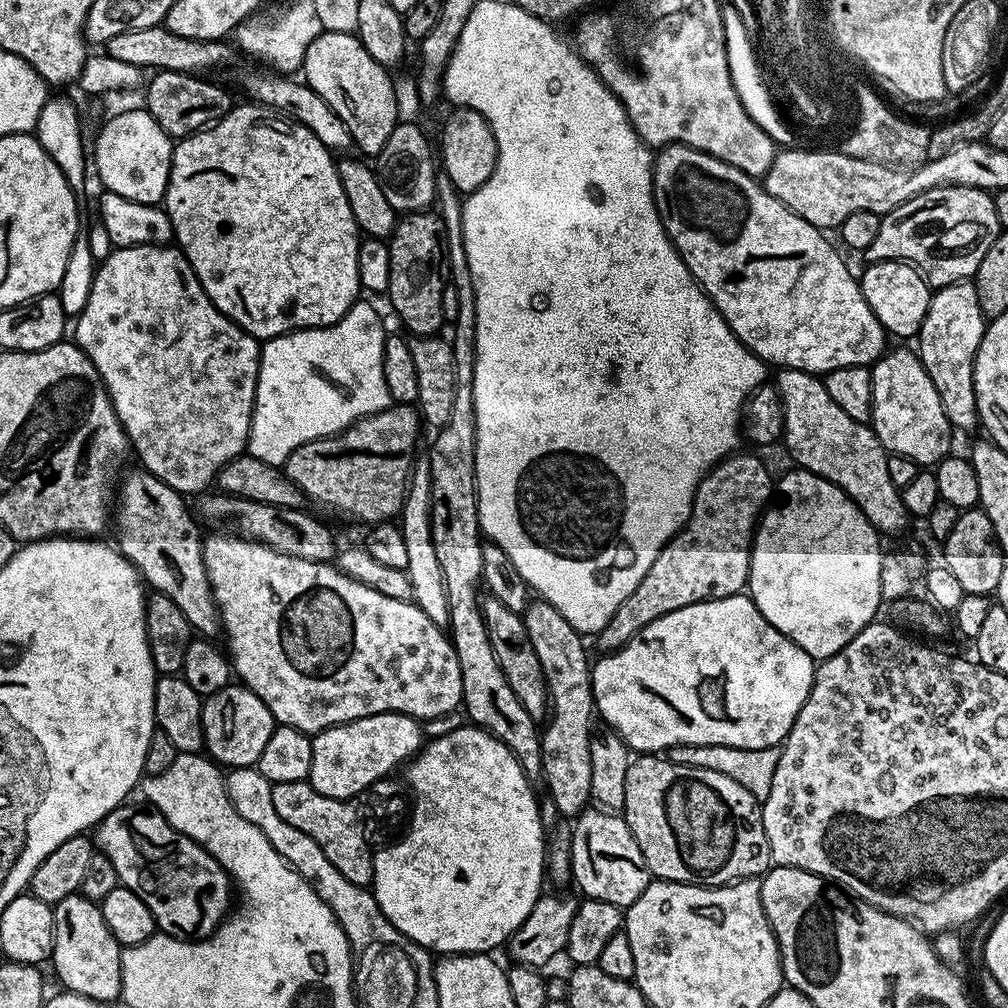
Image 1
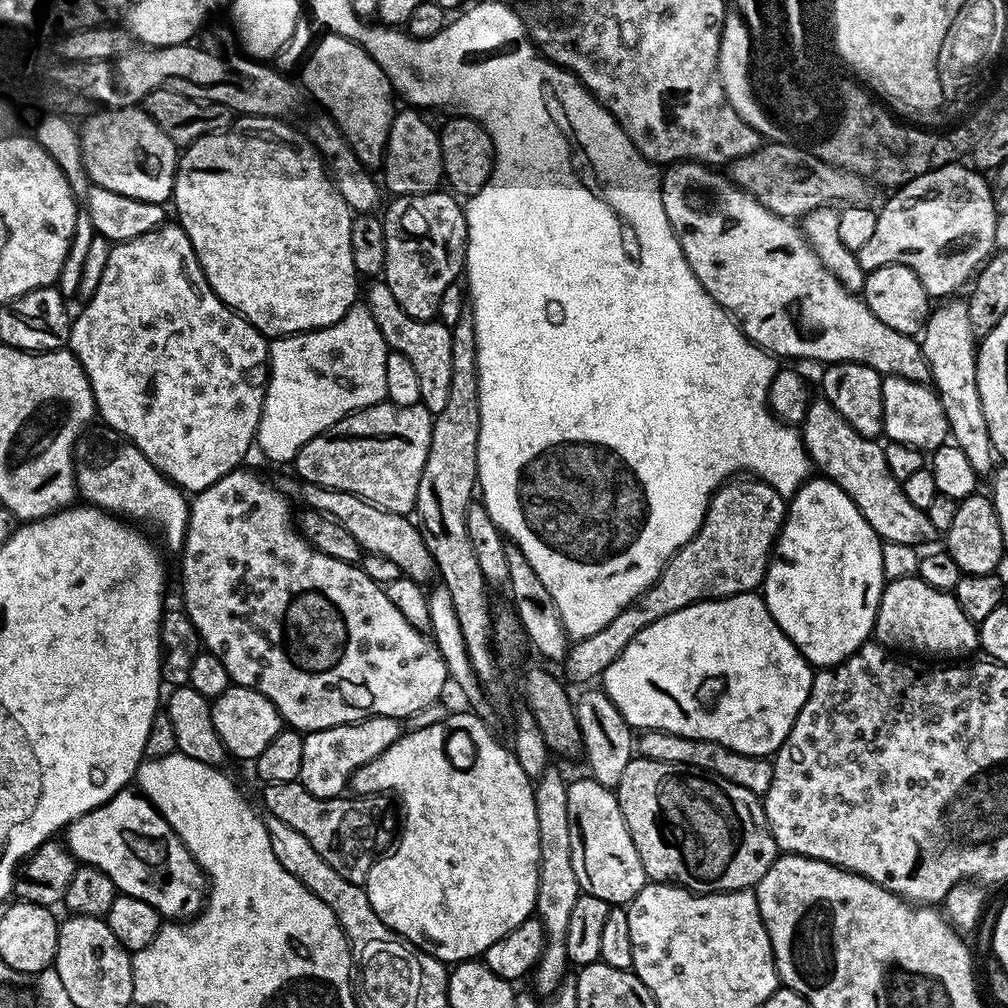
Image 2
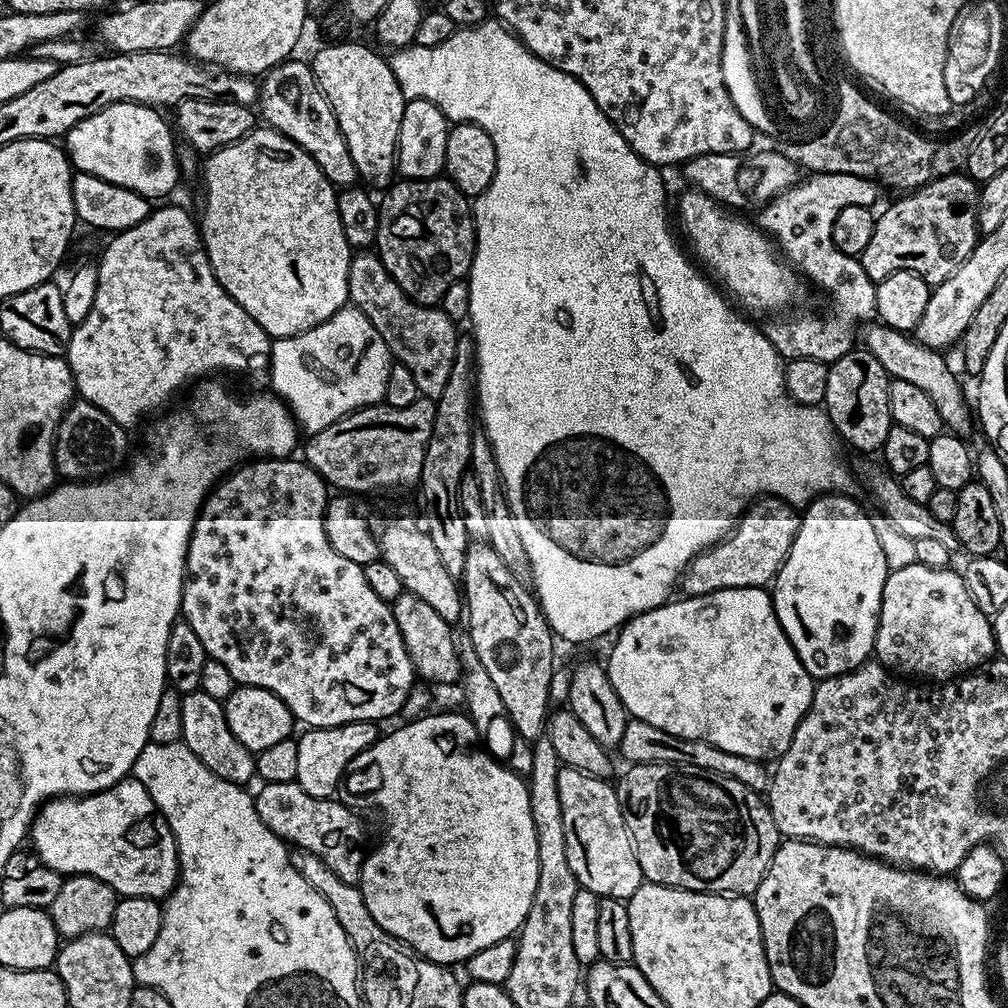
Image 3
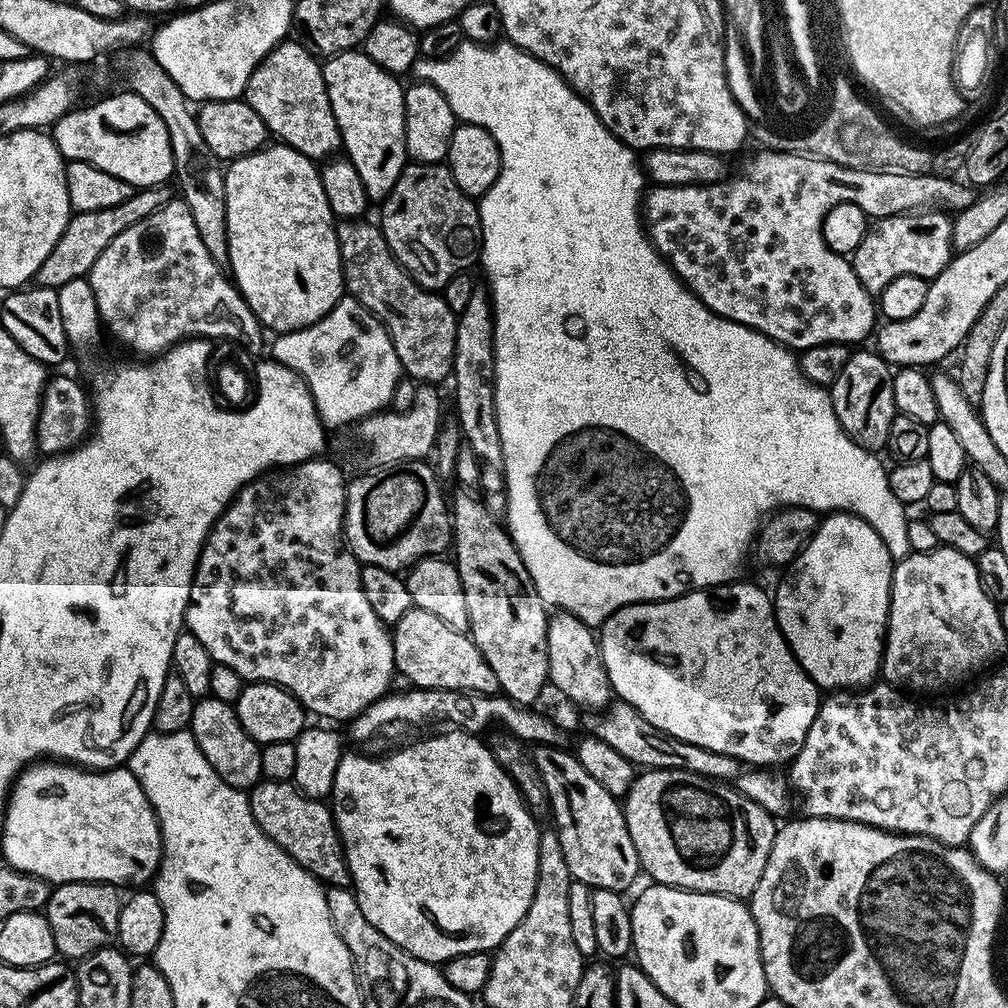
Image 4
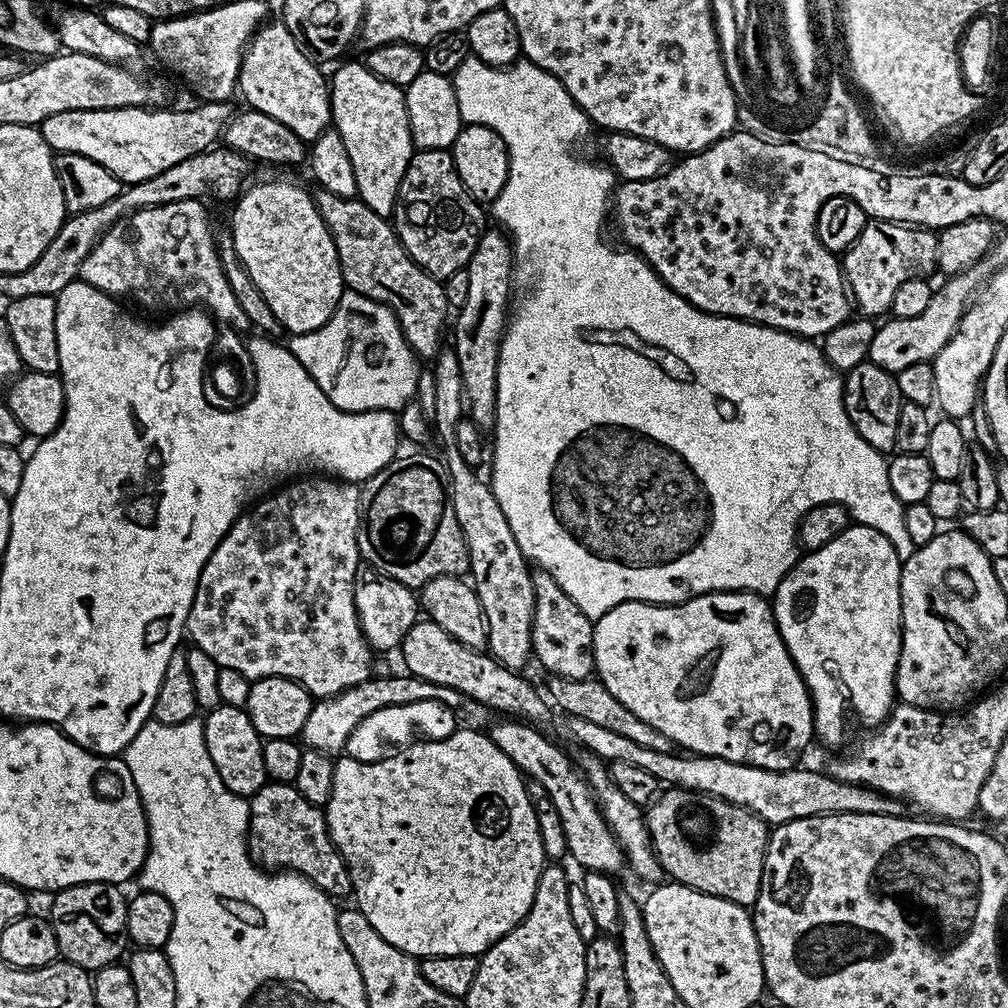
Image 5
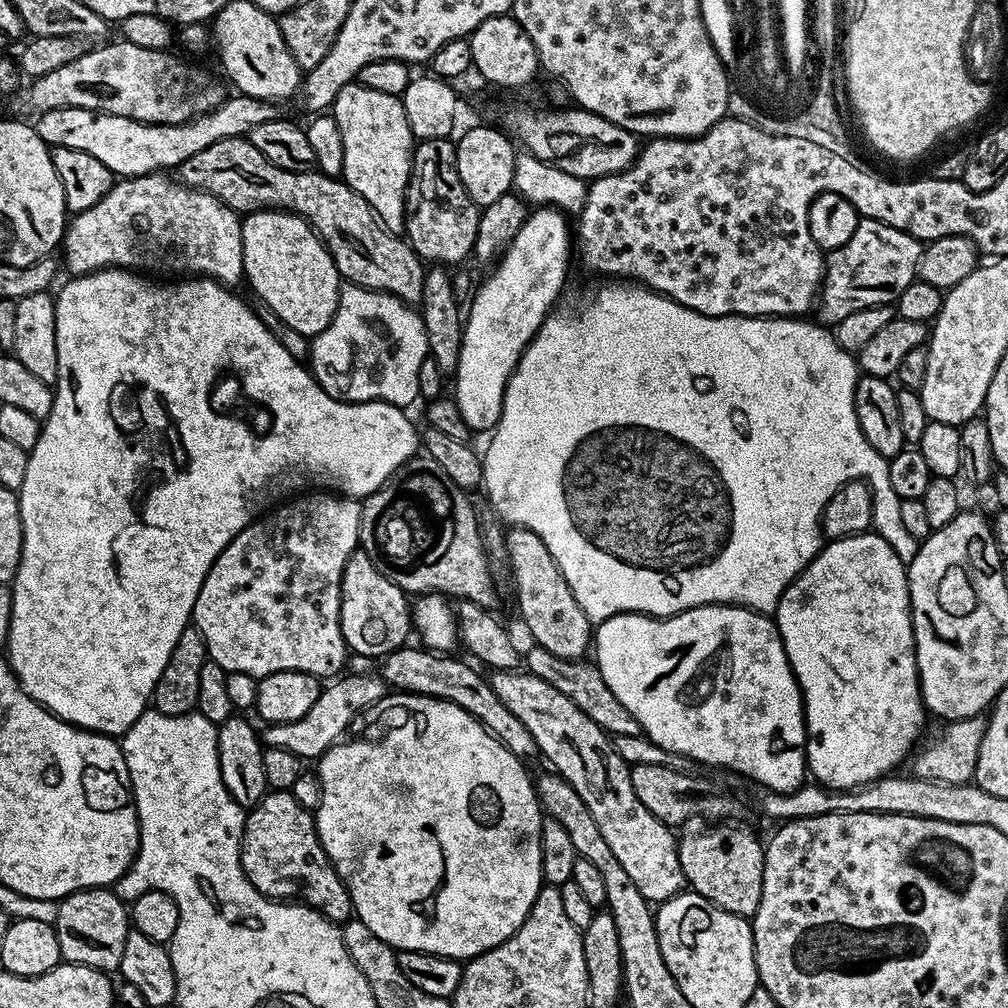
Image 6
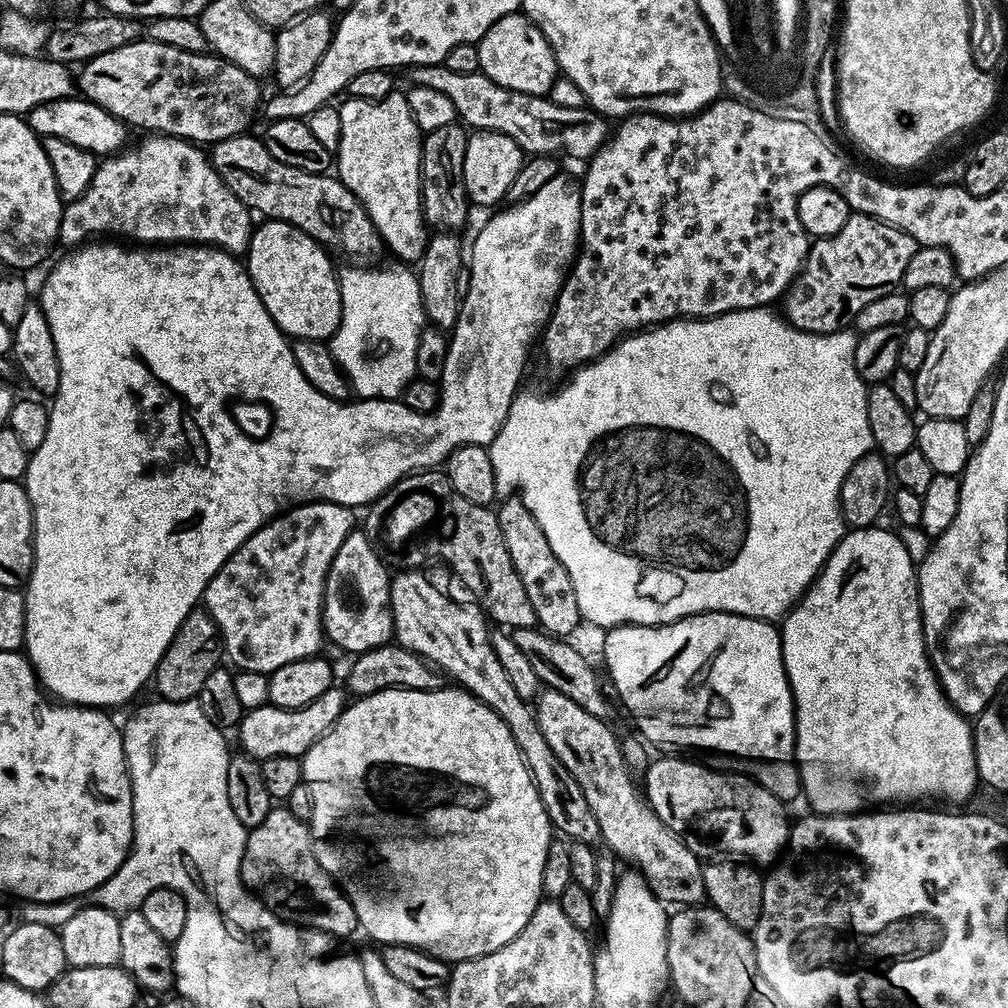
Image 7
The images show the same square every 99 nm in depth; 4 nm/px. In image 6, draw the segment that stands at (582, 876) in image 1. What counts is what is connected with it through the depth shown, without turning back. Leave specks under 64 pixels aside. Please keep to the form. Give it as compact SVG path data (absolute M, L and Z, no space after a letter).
M420 646L412 647L395 648L389 656L383 657L381 664L384 665L378 669L378 675L389 689L397 688L398 691L404 692L403 694L413 696L432 696L436 700L449 700L452 704L462 706L462 710L469 712L493 738L501 740L518 759L528 762L531 761L531 756L537 755L534 734L530 734L530 730L526 730L526 725L515 714L510 714L510 710L506 710L506 706L498 698L498 694L494 694L491 683L485 677L483 680L466 661L455 660L455 655L425 650Z

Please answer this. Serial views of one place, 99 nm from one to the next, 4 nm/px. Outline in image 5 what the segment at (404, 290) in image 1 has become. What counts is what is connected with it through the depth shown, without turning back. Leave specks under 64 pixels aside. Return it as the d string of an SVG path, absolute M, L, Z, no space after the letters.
M449 149L413 151L410 162L406 166L406 174L402 174L400 189L396 195L396 211L394 213L394 227L396 236L402 246L418 262L422 270L437 278L447 278L456 272L467 269L470 258L474 254L474 246L478 246L480 235L486 230L484 224L486 212L462 186L462 178L458 178L458 170L454 166L454 158Z

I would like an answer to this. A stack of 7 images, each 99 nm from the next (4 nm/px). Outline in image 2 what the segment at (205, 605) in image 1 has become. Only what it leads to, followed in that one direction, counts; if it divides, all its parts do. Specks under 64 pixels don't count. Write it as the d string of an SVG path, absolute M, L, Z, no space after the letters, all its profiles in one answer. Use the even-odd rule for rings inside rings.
M107 431L91 432L81 435L76 441L76 449L72 451L77 493L81 497L85 496L89 505L109 513L133 516L128 517L133 521L145 520L150 527L157 528L164 535L166 547L173 550L183 548L184 535L188 529L189 497L172 481L167 480L148 461L146 454L138 450L138 446L123 438L113 439L113 444L108 444ZM100 460L104 461L100 464Z

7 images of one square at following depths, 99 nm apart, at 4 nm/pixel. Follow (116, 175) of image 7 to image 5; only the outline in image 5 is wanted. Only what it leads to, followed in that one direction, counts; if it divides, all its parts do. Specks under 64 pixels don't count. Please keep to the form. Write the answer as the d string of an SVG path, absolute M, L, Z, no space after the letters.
M199 199L183 200L130 213L114 226L110 226L110 230L106 230L106 234L101 236L86 262L82 262L79 279L102 290L107 296L123 298L125 301L133 300L152 312L175 314L199 306L215 317L221 325L224 323L232 328L247 329L249 323L246 314L242 314L242 306L238 306L238 298L234 298L234 290L230 290L226 274L222 270L220 253L216 250L216 236L212 232L211 222L208 221L208 212L200 204L203 203Z

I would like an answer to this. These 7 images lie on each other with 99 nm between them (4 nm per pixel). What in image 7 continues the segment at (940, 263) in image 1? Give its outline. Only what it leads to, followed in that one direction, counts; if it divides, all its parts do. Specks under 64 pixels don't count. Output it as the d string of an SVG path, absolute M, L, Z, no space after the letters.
M863 214L849 215L846 226L842 226L838 234L821 240L813 239L811 244L804 256L803 268L782 297L783 319L803 332L838 332L847 325L844 324L847 320L848 323L855 321L858 310L862 310L866 302L882 298L882 294L893 291L903 281L906 266L910 258L914 258L918 247L916 240L910 238L910 234L898 230L893 224L884 224L875 216Z

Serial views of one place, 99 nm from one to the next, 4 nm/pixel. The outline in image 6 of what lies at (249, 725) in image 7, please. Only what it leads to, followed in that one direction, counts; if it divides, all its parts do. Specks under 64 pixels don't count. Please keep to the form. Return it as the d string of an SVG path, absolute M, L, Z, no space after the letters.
M360 672L348 675L341 675L335 682L329 683L332 684L329 688L328 685L321 687L318 702L314 702L314 706L310 706L310 710L306 710L306 714L298 718L298 722L267 725L262 732L263 743L270 748L290 750L290 754L305 762L311 762L312 759L315 761L323 756L345 735L343 732L355 722L356 715L374 707L386 693L386 685L379 675L363 676Z

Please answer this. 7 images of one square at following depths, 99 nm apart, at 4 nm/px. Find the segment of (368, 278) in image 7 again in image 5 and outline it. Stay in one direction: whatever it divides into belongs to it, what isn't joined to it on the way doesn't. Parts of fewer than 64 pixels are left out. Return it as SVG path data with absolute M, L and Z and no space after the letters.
M345 290L340 295L338 306L331 318L318 330L313 332L298 332L291 337L290 347L294 358L302 362L304 369L318 382L322 394L347 412L391 412L399 413L400 409L413 403L421 374L418 357L406 342L400 329L398 318L391 308L374 302L357 292Z

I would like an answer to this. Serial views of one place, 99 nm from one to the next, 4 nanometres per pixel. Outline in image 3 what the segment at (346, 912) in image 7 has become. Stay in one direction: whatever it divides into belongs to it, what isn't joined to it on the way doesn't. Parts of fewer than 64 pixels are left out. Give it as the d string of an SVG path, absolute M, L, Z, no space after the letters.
M295 780L261 783L259 787L254 792L258 818L266 822L275 836L293 849L322 858L322 862L326 862L326 866L330 866L330 870L334 870L342 882L359 885L366 847L364 824L357 809L349 808L339 798L314 798L306 794L306 790L302 790Z

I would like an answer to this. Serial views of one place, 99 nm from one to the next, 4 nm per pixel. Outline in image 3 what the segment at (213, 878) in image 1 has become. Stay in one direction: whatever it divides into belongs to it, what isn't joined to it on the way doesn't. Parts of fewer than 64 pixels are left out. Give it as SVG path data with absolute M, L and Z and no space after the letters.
M125 778L101 792L88 796L62 796L40 806L30 829L31 847L40 861L55 872L74 876L93 876L110 885L121 897L145 896L157 902L171 896L180 878L180 859L174 834L150 798L146 786L134 778Z

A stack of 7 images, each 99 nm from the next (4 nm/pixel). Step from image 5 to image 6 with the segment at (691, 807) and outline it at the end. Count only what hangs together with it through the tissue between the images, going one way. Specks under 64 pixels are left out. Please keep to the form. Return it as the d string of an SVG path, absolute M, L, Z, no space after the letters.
M720 822L708 826L705 832L692 832L685 840L679 841L680 861L687 887L697 892L702 898L714 902L722 910L735 916L751 918L758 910L758 902L762 902L762 870L764 869L765 845L748 828L739 828L736 822Z

